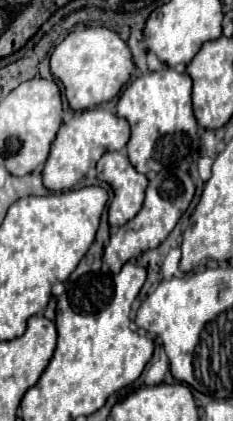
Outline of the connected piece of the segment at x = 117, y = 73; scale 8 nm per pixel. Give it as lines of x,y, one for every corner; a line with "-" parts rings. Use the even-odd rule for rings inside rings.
103,27
71,31
51,53
51,73
65,85
65,95
73,111
93,109
117,97
121,87
131,79
133,69
135,61
127,43
115,31

